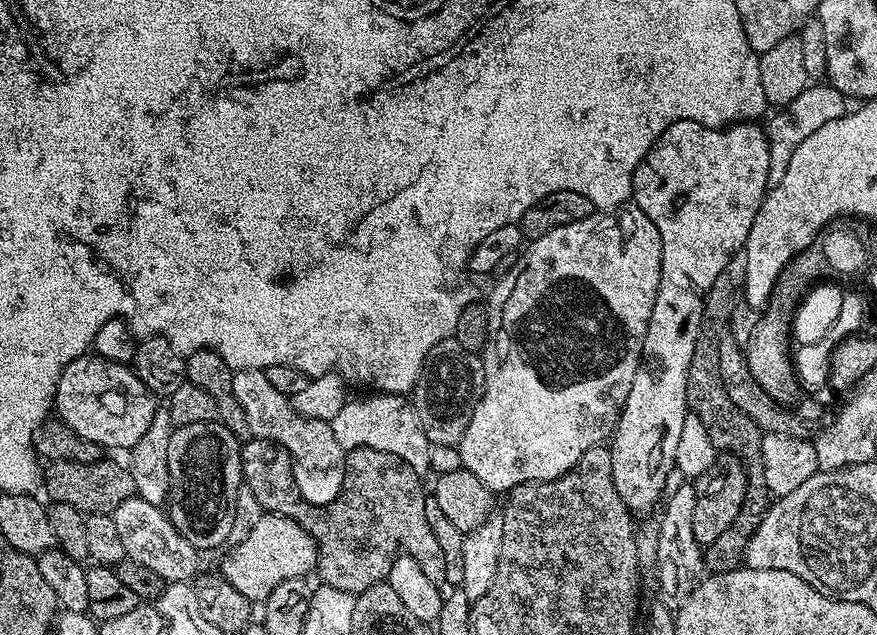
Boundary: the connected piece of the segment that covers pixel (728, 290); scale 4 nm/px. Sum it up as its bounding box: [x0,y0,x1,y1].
[688,254,770,573]

